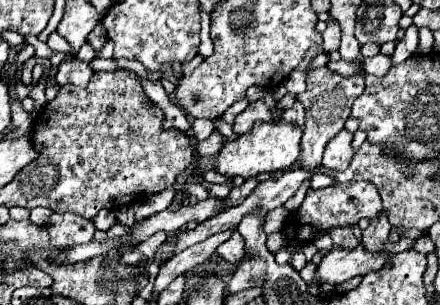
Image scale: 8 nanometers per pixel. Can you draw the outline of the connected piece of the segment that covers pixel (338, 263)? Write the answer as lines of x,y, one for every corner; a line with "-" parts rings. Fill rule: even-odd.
358,246
354,250
332,248
318,264
314,284
316,286
342,284
354,276
364,276
372,270
380,270
386,258
388,258
388,252
374,256
374,254
368,254
364,246

